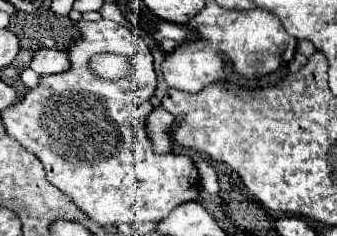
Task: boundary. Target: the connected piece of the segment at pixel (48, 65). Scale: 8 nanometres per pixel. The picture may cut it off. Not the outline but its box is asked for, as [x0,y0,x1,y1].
[30,48,70,76]

